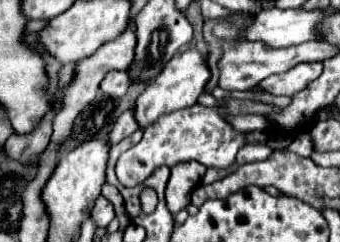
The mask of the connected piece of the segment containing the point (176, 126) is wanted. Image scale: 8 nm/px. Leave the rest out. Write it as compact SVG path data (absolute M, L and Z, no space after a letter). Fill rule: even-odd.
M222 100L220 108L206 108L202 104L194 104L184 110L176 110L158 118L156 124L144 130L144 138L130 150L126 150L116 164L116 176L124 186L136 186L144 178L148 178L154 168L166 164L176 166L184 160L198 160L206 168L230 168L234 164L236 152L244 142L244 134L238 134L226 120L226 104Z

